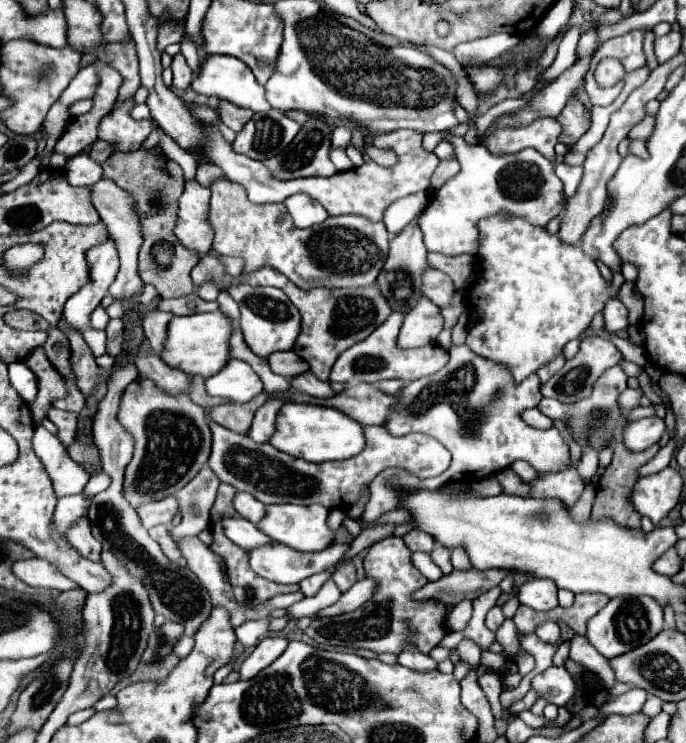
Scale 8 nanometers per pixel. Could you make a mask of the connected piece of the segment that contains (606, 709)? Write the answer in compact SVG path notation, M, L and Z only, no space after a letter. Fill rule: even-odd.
M632 688L620 696L612 696L610 702L600 706L599 717L606 718L610 714L636 714L642 710L648 694L642 688Z

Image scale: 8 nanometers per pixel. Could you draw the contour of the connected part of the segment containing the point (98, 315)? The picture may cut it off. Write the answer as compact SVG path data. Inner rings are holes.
M98 306L98 308L92 312L92 320L90 320L90 326L92 326L92 328L100 328L100 330L104 330L108 320L110 320L110 318L108 318L106 310L104 310L102 306Z

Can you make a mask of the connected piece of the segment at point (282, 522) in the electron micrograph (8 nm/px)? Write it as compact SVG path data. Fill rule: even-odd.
M274 504L266 506L264 518L256 524L258 530L262 530L266 536L270 536L274 542L286 544L294 550L302 552L320 552L330 546L334 540L334 532L326 526L328 510L322 506L296 506L296 504Z

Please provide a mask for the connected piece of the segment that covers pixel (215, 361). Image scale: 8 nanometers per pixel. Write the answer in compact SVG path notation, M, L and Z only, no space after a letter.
M222 312L194 314L194 316L174 316L168 324L166 340L162 352L158 352L160 360L164 360L170 368L184 370L190 376L216 374L228 360L228 338L232 334L232 324Z

